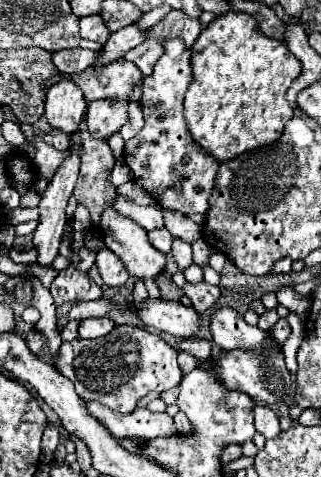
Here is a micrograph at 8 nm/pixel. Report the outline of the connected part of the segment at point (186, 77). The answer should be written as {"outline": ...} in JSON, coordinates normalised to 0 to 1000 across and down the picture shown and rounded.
{"outline":[[[526,82],[514,90],[514,115],[495,119],[477,153],[445,166],[445,199],[439,199],[433,224],[452,245],[452,266],[414,291],[389,296],[383,329],[396,350],[414,363],[421,384],[433,384],[489,421],[495,434],[545,438],[545,442],[564,442],[570,451],[601,451],[601,447],[639,451],[651,442],[651,409],[670,388],[682,342],[601,300],[570,249],[570,203],[589,174],[601,170],[589,119],[595,119],[595,107],[576,103],[576,90],[564,82]]]}

